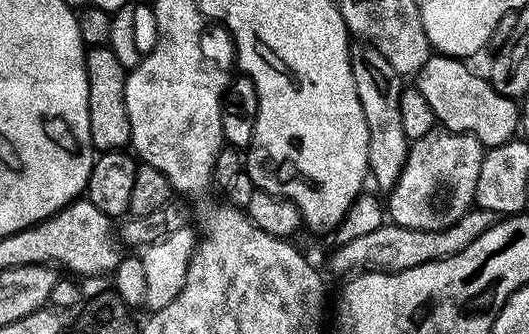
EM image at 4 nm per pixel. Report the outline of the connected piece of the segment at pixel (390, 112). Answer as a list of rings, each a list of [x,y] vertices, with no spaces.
[[[361,40],[351,45],[350,63],[356,80],[356,96],[360,96],[364,120],[368,124],[369,177],[379,186],[379,191],[390,192],[397,187],[402,171],[406,169],[406,158],[411,148],[400,120],[400,92],[404,89],[404,78],[396,72],[396,68],[392,68],[392,64],[388,64],[388,60],[384,60],[384,52],[376,52],[376,48]]]

